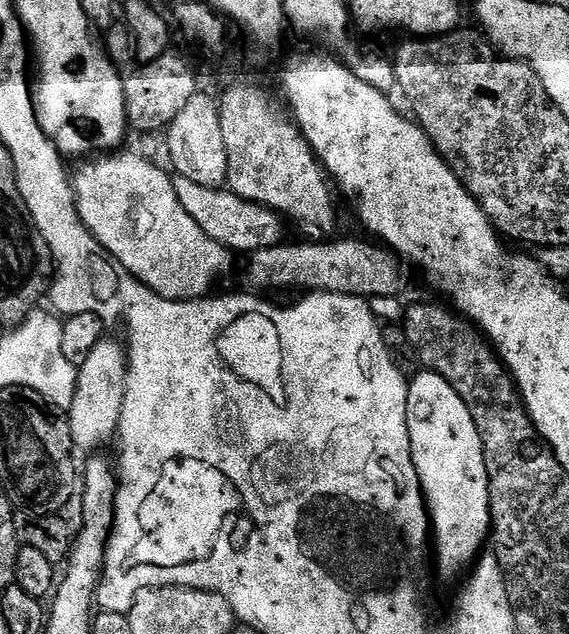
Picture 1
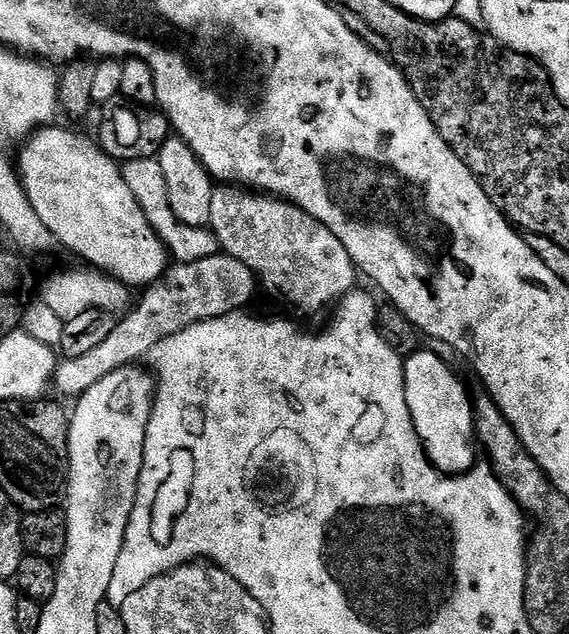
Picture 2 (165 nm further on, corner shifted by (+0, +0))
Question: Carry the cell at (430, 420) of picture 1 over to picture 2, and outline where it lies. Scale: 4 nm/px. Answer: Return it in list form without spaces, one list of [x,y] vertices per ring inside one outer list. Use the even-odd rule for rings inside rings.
[[[427,350],[404,360],[406,406],[420,444],[429,462],[445,474],[463,474],[477,463],[478,444],[474,439],[474,400],[464,384],[452,373],[447,359]]]

